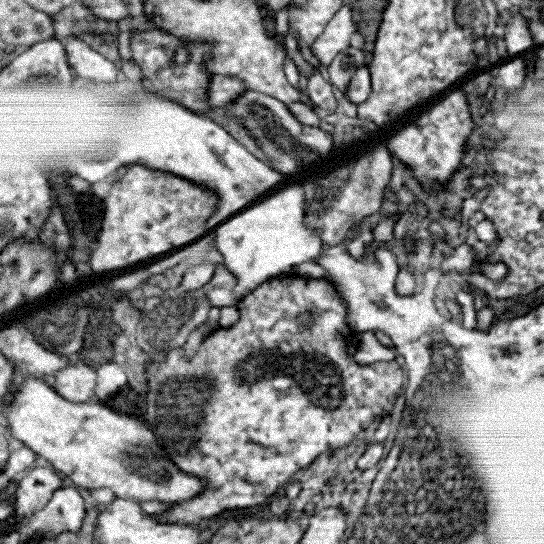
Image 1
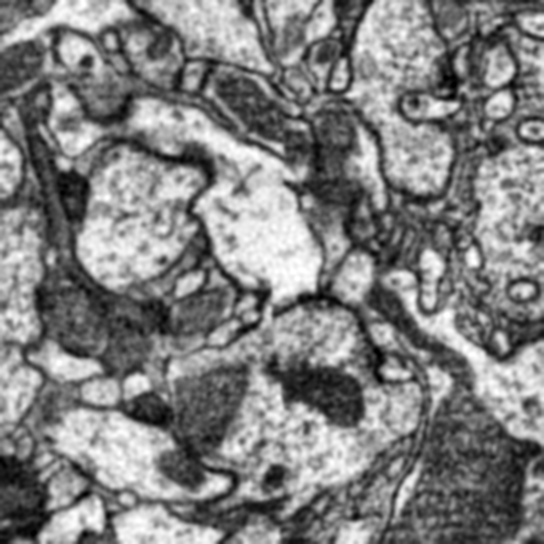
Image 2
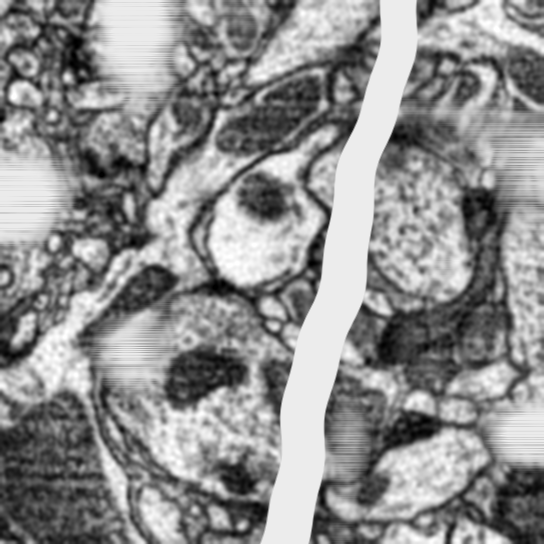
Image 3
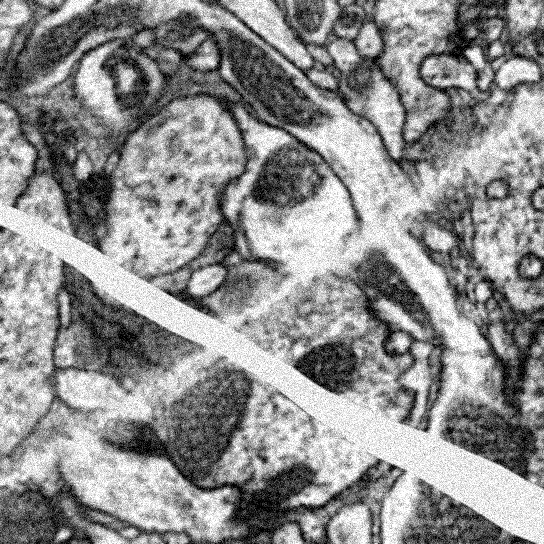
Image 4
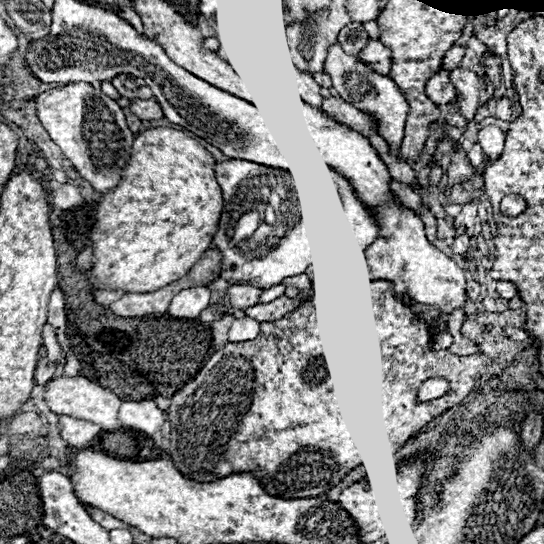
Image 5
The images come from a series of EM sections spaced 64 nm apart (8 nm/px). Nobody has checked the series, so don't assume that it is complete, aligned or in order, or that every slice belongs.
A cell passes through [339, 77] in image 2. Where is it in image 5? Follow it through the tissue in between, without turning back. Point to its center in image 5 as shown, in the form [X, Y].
[377, 56]

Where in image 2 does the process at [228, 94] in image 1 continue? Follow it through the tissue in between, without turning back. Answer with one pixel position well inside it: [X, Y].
[191, 79]

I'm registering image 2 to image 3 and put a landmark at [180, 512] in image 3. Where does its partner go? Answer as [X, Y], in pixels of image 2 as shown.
[339, 528]

